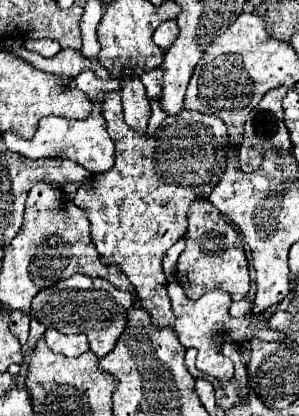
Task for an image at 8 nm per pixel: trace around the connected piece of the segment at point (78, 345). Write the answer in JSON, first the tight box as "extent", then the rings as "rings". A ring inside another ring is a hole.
{"extent":[45,330,89,356],"rings":[[[57,330],[45,332],[45,342],[53,352],[65,354],[65,356],[79,356],[89,350],[89,342],[85,334],[59,334]]]}

